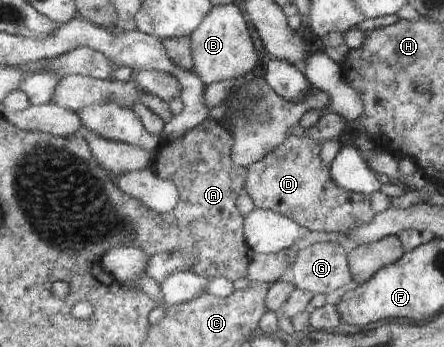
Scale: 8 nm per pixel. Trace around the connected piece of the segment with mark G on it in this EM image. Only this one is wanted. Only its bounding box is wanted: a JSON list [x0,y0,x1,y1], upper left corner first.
[286,243,353,295]

